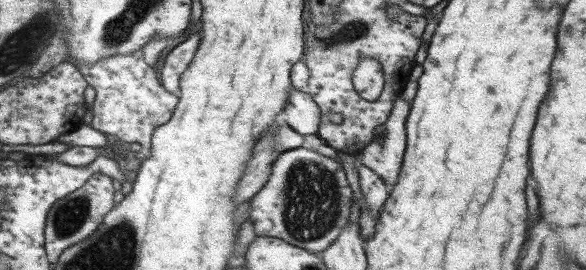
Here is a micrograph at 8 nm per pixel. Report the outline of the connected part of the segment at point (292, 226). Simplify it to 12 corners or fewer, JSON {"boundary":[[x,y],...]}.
{"boundary":[[281,152],[250,199],[257,237],[321,253],[346,227],[344,165]]}

